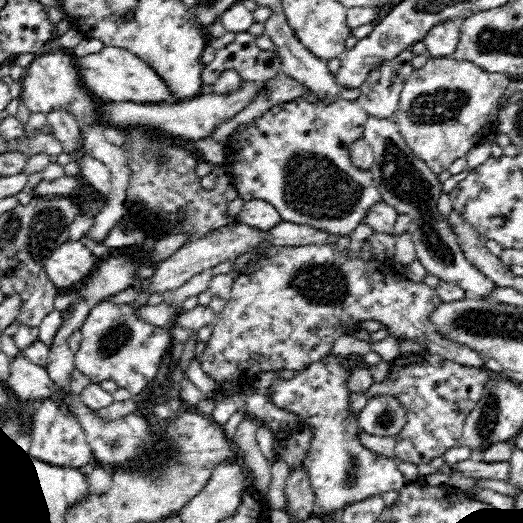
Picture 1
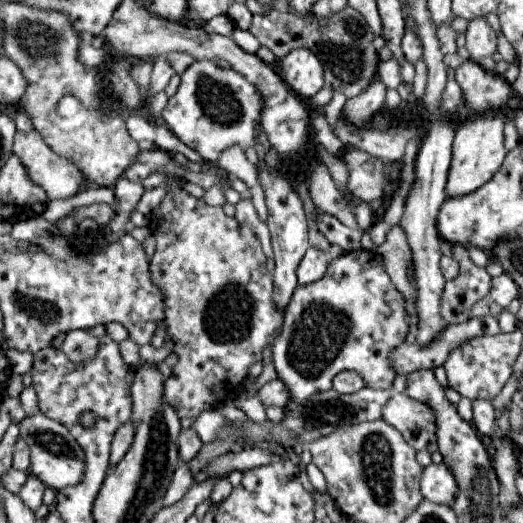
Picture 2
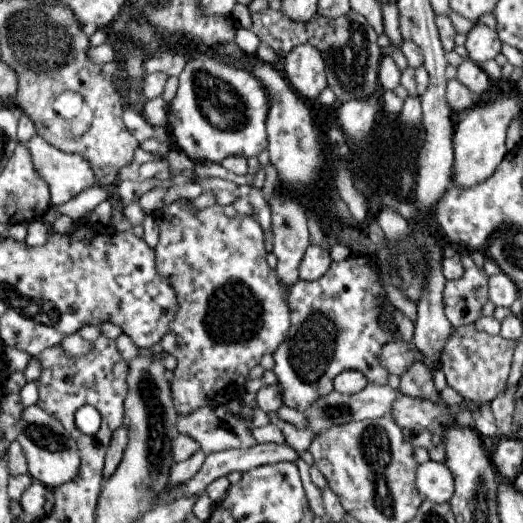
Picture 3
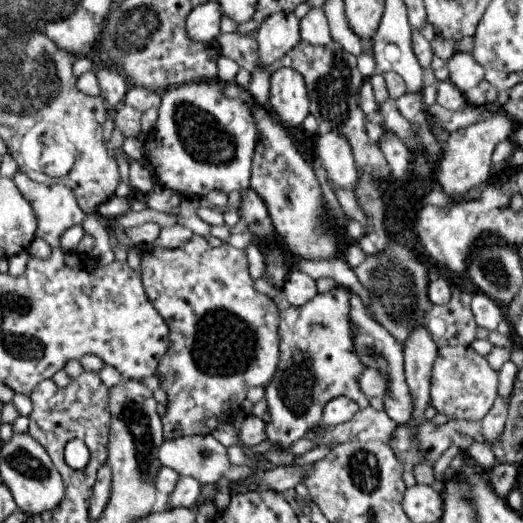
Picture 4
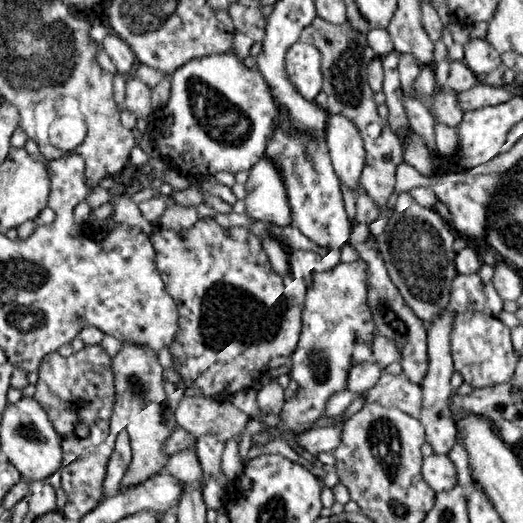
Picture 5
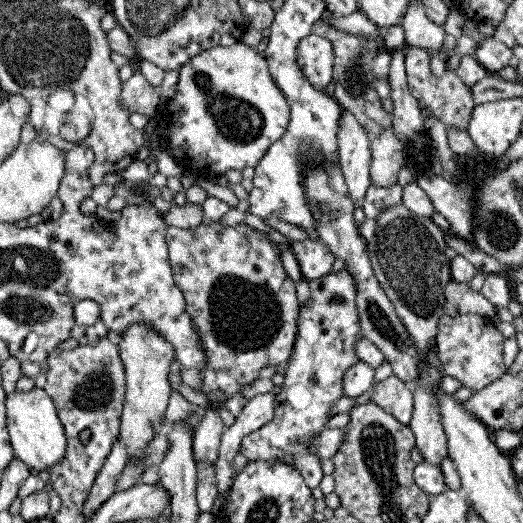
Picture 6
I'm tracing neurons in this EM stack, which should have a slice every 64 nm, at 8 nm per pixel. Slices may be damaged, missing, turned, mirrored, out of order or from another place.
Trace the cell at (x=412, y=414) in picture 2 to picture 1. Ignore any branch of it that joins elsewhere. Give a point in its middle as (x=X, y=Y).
(x=380, y=96)

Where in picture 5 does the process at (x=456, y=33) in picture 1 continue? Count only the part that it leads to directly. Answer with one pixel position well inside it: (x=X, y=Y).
(x=438, y=471)

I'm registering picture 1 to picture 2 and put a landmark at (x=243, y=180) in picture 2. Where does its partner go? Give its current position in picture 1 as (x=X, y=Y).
(x=186, y=297)

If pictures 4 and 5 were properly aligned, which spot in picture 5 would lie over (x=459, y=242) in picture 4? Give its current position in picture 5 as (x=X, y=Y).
(x=484, y=212)

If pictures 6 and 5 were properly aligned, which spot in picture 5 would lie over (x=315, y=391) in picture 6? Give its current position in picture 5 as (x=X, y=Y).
(x=323, y=385)

